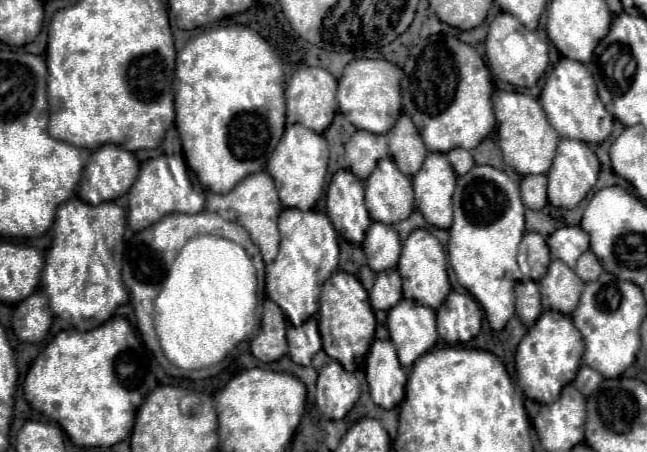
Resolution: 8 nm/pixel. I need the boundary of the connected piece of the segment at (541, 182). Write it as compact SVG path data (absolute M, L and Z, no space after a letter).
M545 174L523 176L523 180L521 180L521 196L523 196L523 202L525 202L527 208L541 210L547 204L545 186L547 186L547 176Z

